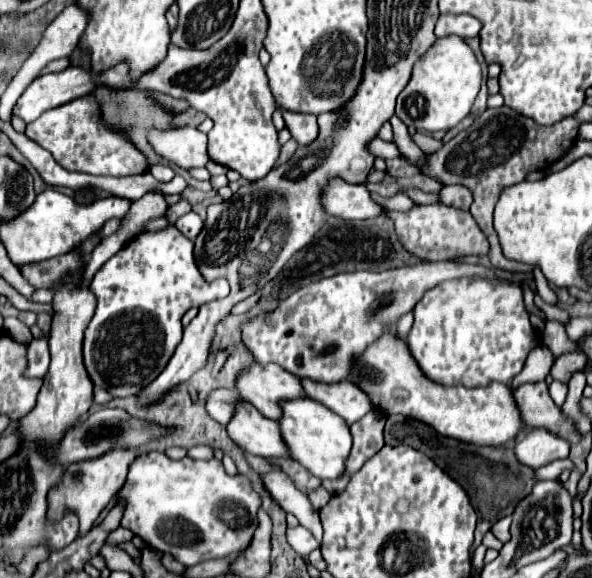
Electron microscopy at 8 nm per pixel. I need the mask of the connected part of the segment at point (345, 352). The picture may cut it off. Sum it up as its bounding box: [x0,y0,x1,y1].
[243,262,499,382]

